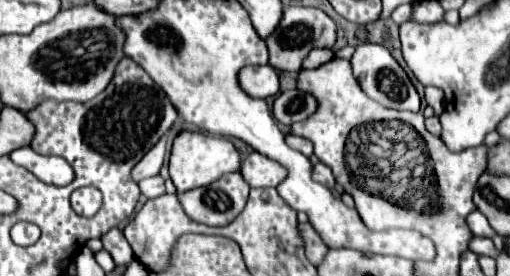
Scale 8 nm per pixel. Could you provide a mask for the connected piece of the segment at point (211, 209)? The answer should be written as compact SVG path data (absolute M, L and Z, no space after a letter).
M236 171L220 177L220 181L214 181L208 187L192 189L180 193L178 197L188 217L204 225L222 227L232 223L234 217L244 209L248 191L248 183L240 175L240 171Z

